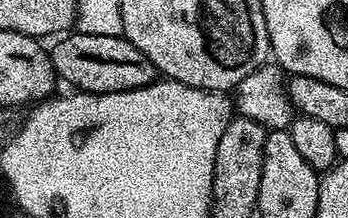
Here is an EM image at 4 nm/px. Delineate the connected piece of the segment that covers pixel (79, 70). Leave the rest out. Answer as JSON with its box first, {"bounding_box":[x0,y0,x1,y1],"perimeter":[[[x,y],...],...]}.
{"bounding_box":[51,31,159,93],"perimeter":[[[78,31],[62,36],[61,41],[51,49],[53,69],[58,78],[65,81],[74,90],[83,93],[122,93],[138,89],[158,80],[159,74],[156,67],[125,38],[115,35],[89,35]]]}

